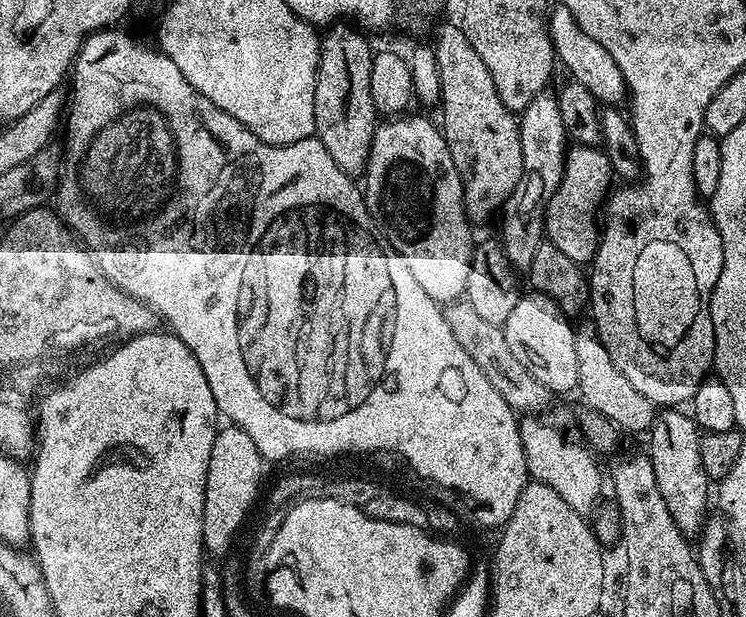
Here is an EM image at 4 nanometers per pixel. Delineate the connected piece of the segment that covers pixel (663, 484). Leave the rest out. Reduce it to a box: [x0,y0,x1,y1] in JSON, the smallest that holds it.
[646,408,710,538]

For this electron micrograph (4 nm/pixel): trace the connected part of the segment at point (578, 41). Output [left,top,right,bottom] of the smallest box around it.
[547,2,628,105]

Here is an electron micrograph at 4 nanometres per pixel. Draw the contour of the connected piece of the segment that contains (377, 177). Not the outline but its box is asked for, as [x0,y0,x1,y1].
[362,114,474,306]

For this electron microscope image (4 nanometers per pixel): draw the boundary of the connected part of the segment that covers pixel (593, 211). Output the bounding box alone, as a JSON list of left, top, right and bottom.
[544,144,614,266]

